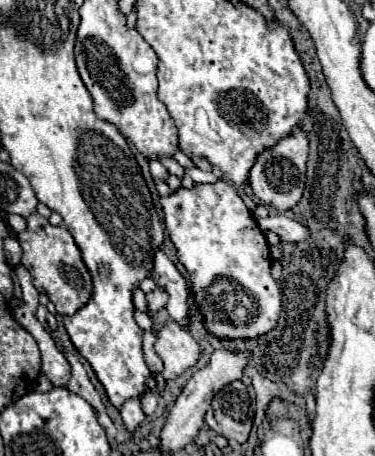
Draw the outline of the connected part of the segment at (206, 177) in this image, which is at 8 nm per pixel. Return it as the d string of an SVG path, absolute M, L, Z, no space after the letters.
M193 167L193 169L187 169L185 171L195 183L215 183L217 181L217 177L211 173L211 171L201 171L201 169L197 169L197 167Z

